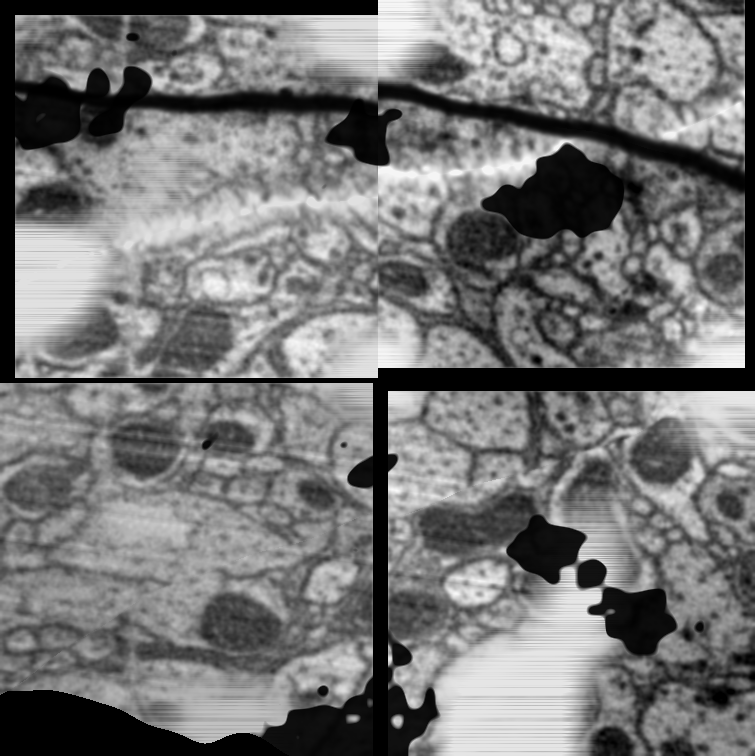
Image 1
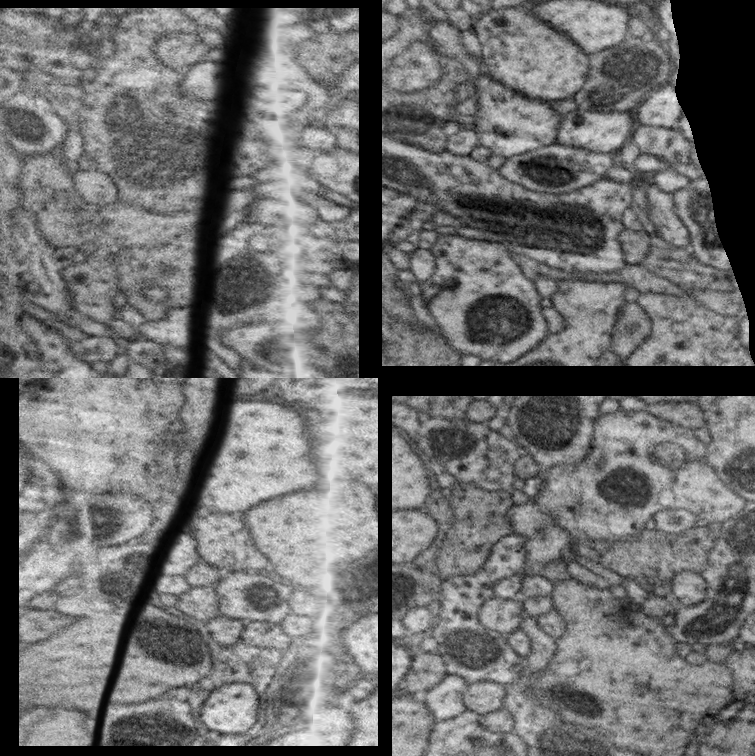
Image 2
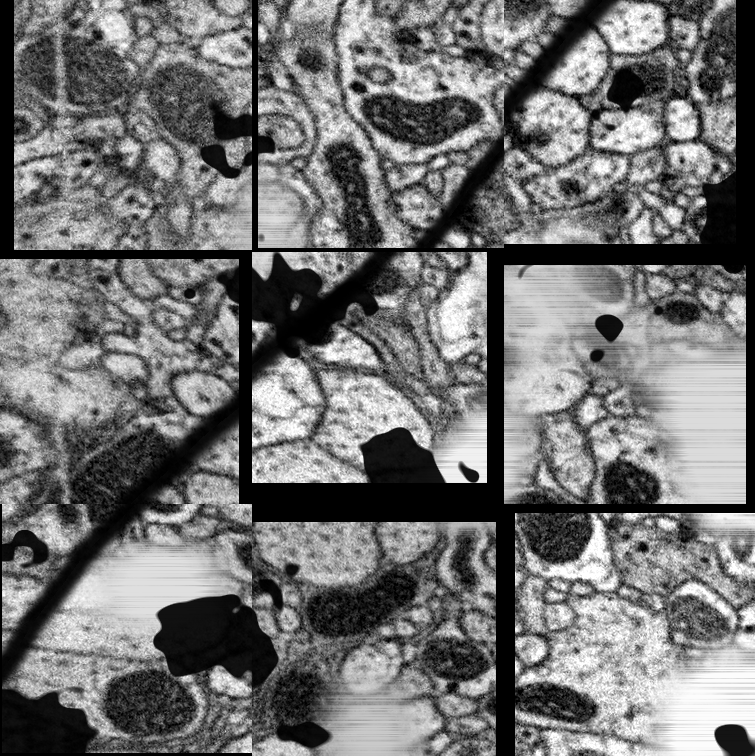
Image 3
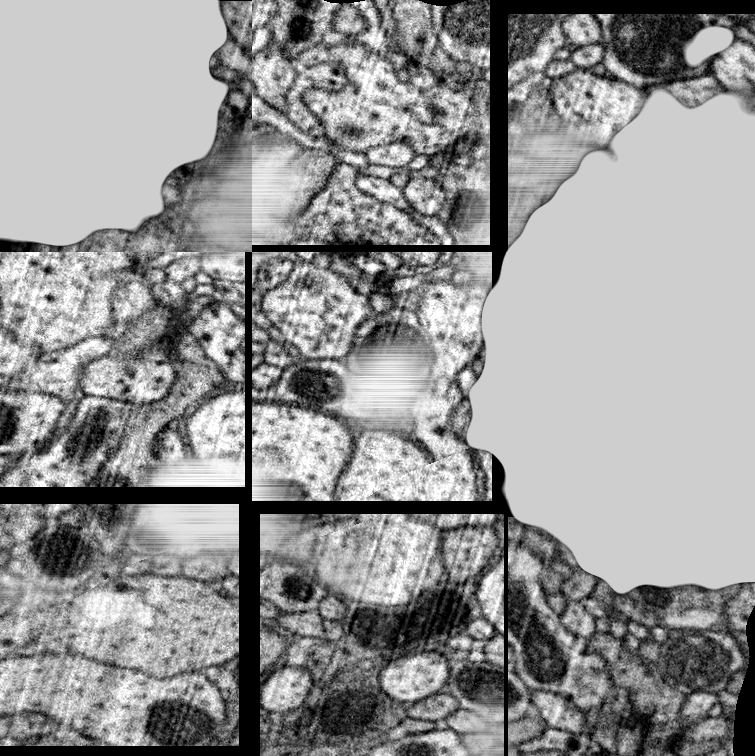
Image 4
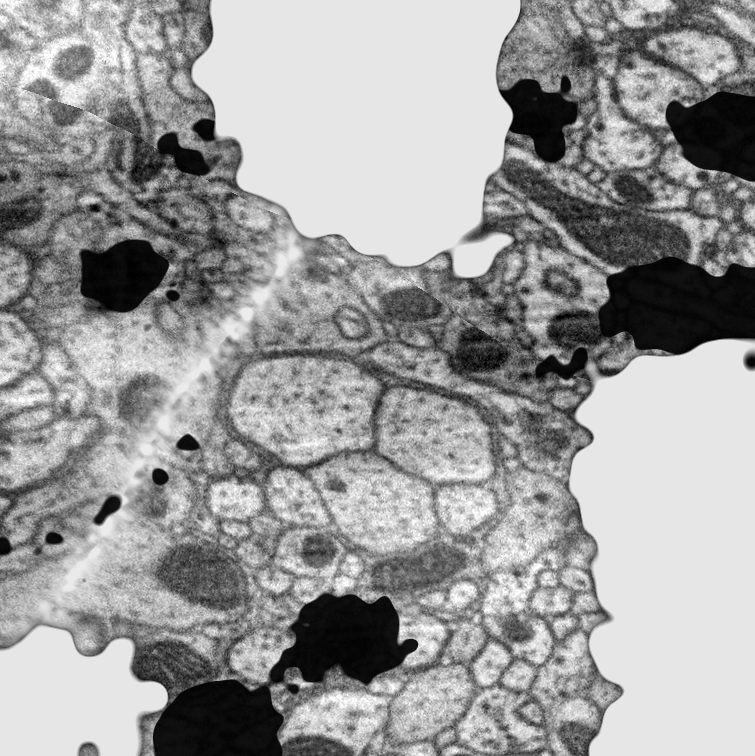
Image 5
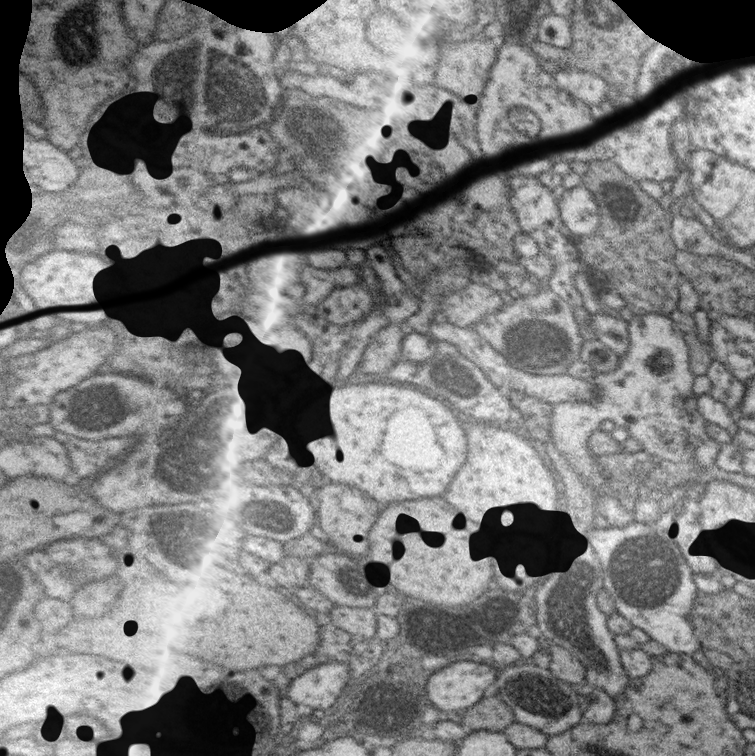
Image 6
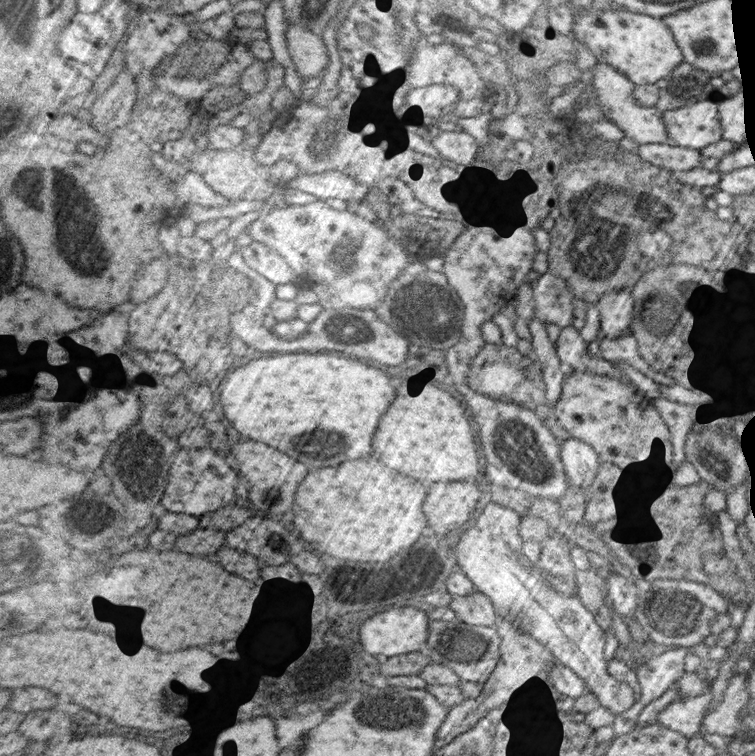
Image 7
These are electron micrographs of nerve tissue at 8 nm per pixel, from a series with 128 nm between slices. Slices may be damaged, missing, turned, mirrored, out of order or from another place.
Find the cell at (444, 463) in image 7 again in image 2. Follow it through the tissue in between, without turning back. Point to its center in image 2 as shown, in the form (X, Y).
(365, 439)

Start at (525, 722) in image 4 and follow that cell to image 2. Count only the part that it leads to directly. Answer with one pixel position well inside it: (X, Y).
(618, 670)

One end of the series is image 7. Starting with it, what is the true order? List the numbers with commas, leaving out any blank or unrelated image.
7, 4, 1, 6, 3, 2, 5

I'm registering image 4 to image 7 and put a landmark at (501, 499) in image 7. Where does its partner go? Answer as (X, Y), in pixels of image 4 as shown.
(522, 548)

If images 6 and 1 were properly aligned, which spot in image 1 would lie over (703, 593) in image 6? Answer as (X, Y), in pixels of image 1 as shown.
(714, 475)

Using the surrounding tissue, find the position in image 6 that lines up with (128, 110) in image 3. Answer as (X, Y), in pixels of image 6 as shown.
(261, 133)

